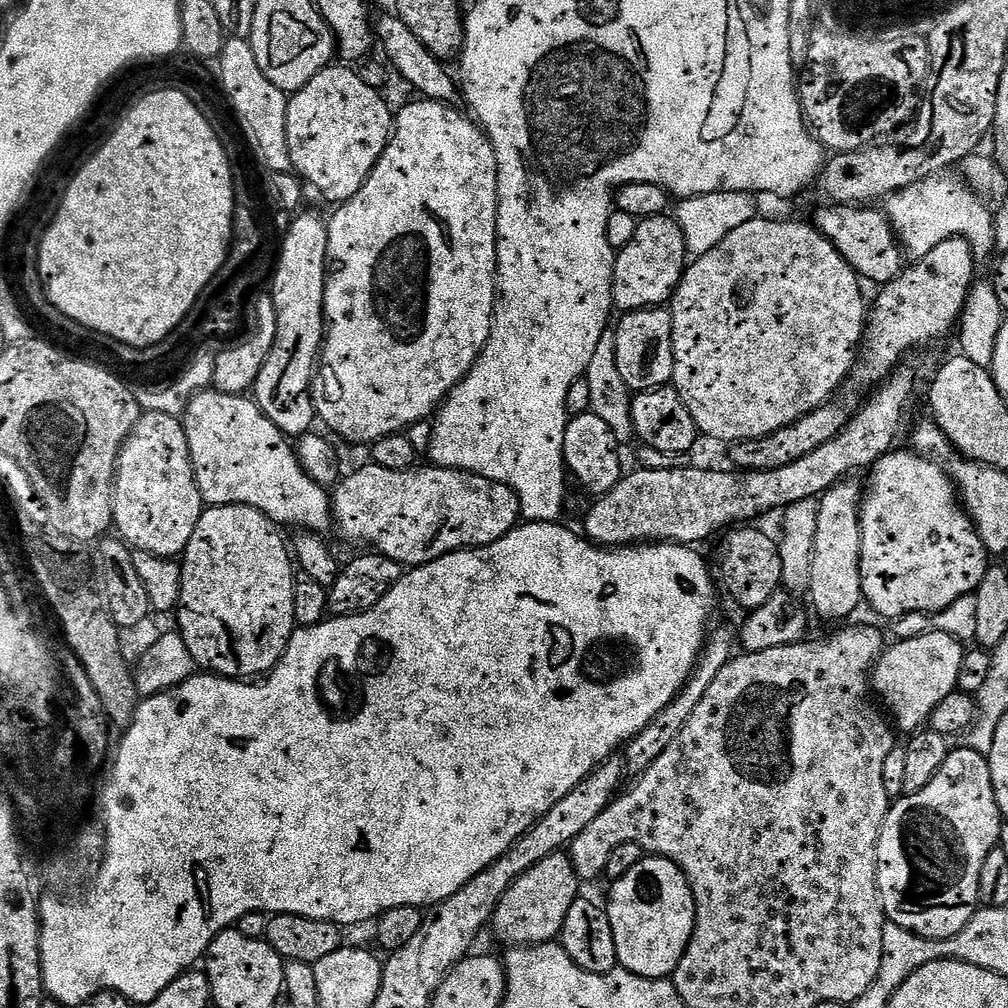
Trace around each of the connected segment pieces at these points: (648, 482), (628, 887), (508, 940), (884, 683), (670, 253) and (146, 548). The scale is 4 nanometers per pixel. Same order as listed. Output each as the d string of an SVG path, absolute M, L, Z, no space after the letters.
M909 359L898 364L875 389L872 401L864 409L857 411L846 427L830 442L818 446L810 454L798 458L781 468L769 468L767 472L751 470L732 472L715 472L712 468L644 468L641 472L625 475L605 496L595 501L596 505L588 512L584 520L582 532L593 544L618 548L631 546L641 542L667 542L670 544L686 544L700 546L703 540L708 540L719 528L739 525L741 522L752 522L755 516L768 512L771 508L785 510L794 502L803 499L817 499L824 495L828 488L840 483L841 480L856 474L859 468L871 469L886 453L897 447L896 435L904 424L904 411L912 404L917 388L929 383L929 373L919 372L916 361Z
M648 854L645 855L642 862L638 862L638 866L634 866L634 870L630 870L630 874L626 874L622 878L611 881L610 887L612 887L612 889L608 892L606 911L610 918L610 930L614 930L614 946L616 947L616 959L619 967L623 968L625 972L633 972L642 978L650 978L651 980L662 980L671 977L672 973L676 971L676 967L682 958L682 954L686 950L686 946L690 942L692 931L696 925L696 903L694 902L694 894L688 885L688 880L684 876L684 871L681 870L677 864L666 859L665 856L653 856Z
M563 851L550 854L517 876L505 890L492 915L490 928L507 946L531 946L555 941L566 922L566 914L570 914L570 906L574 906L581 895L580 887L582 881L574 870L571 855Z
M932 630L912 639L898 640L881 653L873 665L872 688L880 694L904 734L919 731L932 716L941 697L957 689L962 670L963 643L948 633Z
M671 215L651 216L637 223L634 238L624 248L615 253L616 265L612 271L612 302L621 313L638 312L642 308L664 306L676 295L680 279L684 277L688 248L684 245L684 235L680 225Z
M145 411L136 428L130 435L119 454L119 462L116 466L116 481L113 484L112 494L112 523L119 539L127 542L137 552L149 552L155 556L167 556L176 558L184 551L184 547L190 542L190 538L194 534L194 526L198 526L198 518L204 513L205 503L200 496L200 491L196 485L196 475L192 469L192 459L190 458L190 446L186 442L186 430L184 429L181 417L171 416L170 414L154 413Z

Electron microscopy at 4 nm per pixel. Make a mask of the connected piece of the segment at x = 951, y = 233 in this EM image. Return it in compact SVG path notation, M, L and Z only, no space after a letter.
M952 170L935 172L914 182L913 185L906 186L905 189L898 190L883 201L882 211L892 223L892 228L896 231L896 239L900 241L901 248L909 257L925 256L930 254L930 250L934 250L934 246L938 246L938 242L946 242L957 238L967 240L977 261L984 262L988 255L993 254L996 247L993 209L991 207L988 209L984 205L987 203L973 191L963 175L957 174L955 176L954 172Z

